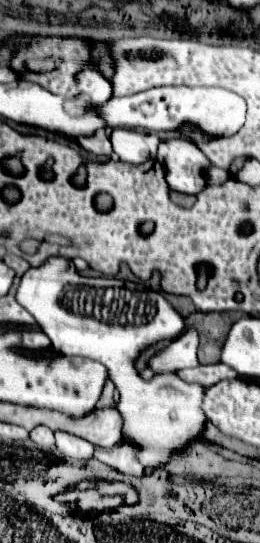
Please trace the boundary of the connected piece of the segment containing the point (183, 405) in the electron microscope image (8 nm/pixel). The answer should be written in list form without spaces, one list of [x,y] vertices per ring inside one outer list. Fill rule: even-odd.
[[[50,256],[44,264],[28,268],[22,274],[16,300],[34,316],[58,354],[86,356],[102,362],[108,368],[108,378],[114,382],[120,394],[118,408],[124,418],[122,436],[126,442],[142,450],[138,458],[144,468],[162,466],[168,462],[172,452],[196,440],[206,424],[206,416],[200,408],[204,390],[222,379],[238,377],[232,368],[217,363],[186,368],[180,371],[181,374],[161,374],[151,380],[144,380],[134,368],[138,356],[162,340],[178,338],[186,328],[184,318],[164,300],[164,296],[148,290],[144,284],[104,276],[86,277],[76,270],[72,260]],[[77,286],[90,286],[88,296],[92,296],[92,304],[88,304],[88,312],[70,312],[64,306],[66,293],[71,287]]]

